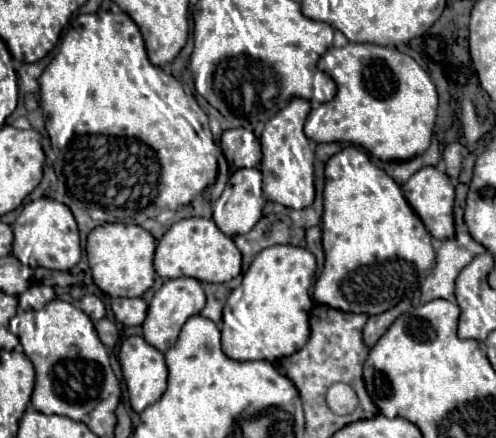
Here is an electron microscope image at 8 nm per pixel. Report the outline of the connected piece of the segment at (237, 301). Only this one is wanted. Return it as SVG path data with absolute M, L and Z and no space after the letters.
M273 245L263 249L243 275L241 285L234 289L223 308L221 346L223 353L235 361L277 361L291 353L297 353L309 337L309 311L313 301L309 297L309 287L315 273L315 255L303 247L293 245Z

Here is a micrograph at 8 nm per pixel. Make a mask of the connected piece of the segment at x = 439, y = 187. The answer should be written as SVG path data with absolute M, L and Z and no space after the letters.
M423 167L403 185L403 195L435 239L453 237L455 187L447 173L435 167Z

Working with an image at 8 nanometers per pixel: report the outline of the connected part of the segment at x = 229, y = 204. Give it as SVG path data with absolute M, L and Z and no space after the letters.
M256 168L237 169L229 177L229 187L213 203L213 221L229 237L251 231L261 219L265 205L262 179Z

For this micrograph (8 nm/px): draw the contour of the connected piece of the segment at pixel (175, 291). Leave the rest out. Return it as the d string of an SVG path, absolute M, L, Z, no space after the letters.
M179 277L179 279L167 279L163 287L153 295L153 301L147 311L147 319L143 323L143 337L147 343L151 343L159 351L169 351L183 327L183 323L191 317L197 315L205 307L205 293L201 289L201 283L191 277Z

